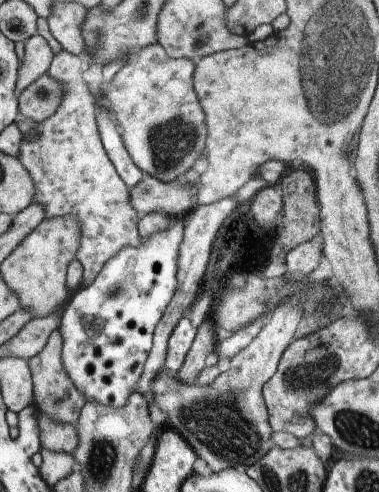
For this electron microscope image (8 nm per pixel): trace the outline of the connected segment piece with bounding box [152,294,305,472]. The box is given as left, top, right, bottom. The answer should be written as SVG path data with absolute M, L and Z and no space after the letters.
M294 294L280 306L272 308L268 322L258 336L246 348L242 348L230 360L230 368L208 386L186 384L164 372L154 378L154 407L168 414L167 426L178 432L198 458L210 466L212 472L226 468L247 472L252 463L258 462L274 446L270 440L273 430L268 422L262 388L276 372L284 350L296 334L304 310L300 294Z

